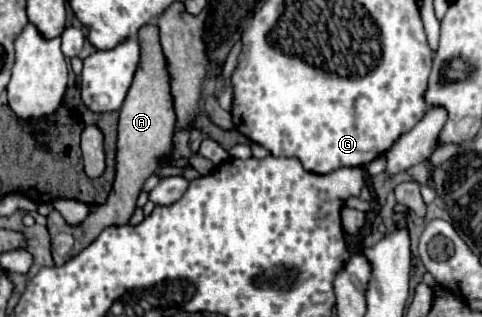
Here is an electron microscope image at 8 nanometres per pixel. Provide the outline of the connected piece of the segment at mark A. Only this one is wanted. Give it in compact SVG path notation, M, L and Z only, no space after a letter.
M147 24L139 30L139 44L141 44L141 62L135 72L133 84L127 92L127 98L119 110L119 138L117 138L117 172L113 190L103 206L97 208L97 212L89 214L79 226L67 224L57 210L53 210L47 216L47 228L49 232L67 232L73 236L73 246L67 254L61 254L53 248L53 260L57 266L65 264L73 256L77 256L85 246L89 246L107 226L115 224L127 224L127 212L129 218L135 210L137 196L143 188L143 182L157 170L159 158L171 154L171 138L173 138L173 102L169 94L169 76L165 74L165 56L159 46L159 30L155 24Z

